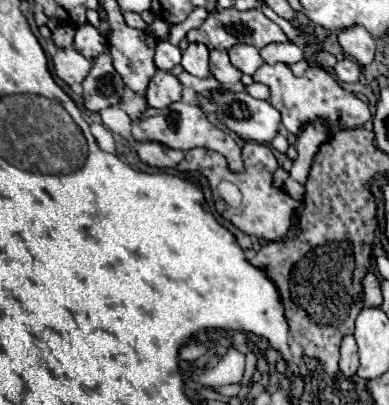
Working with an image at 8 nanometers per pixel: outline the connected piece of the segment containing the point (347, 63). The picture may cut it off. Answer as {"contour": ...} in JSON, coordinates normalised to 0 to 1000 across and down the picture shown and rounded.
{"contour":[[[879,146],[859,160],[859,185],[869,200],[884,200],[884,205],[910,205],[920,200],[925,190],[925,160],[915,160],[915,151],[905,146]]]}

